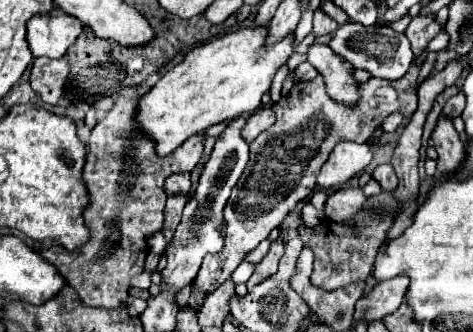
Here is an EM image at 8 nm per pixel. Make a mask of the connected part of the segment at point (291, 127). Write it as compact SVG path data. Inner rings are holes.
M416 16L412 18L410 26L406 28L406 38L412 44L414 62L406 76L402 76L396 82L386 82L382 78L370 78L368 82L358 84L360 100L352 106L338 104L336 100L330 100L326 94L324 78L318 74L316 78L308 82L296 82L290 90L288 100L280 100L274 104L276 124L270 126L266 132L262 132L252 144L250 144L250 164L246 166L246 172L242 174L242 180L234 186L234 192L230 194L230 200L224 208L224 248L216 254L206 254L200 272L194 280L190 306L198 310L202 306L202 300L206 292L214 290L222 280L228 280L232 272L238 268L238 264L244 260L244 256L254 250L268 234L278 228L284 220L284 216L294 210L294 206L308 198L316 188L316 176L320 172L320 166L326 162L326 156L334 148L334 144L342 140L350 142L368 142L372 132L380 128L382 120L392 114L400 112L404 116L412 116L412 112L418 106L418 94L416 94L416 82L418 82L418 70L416 58L428 48L430 40L442 32L442 26L434 20L434 16Z

